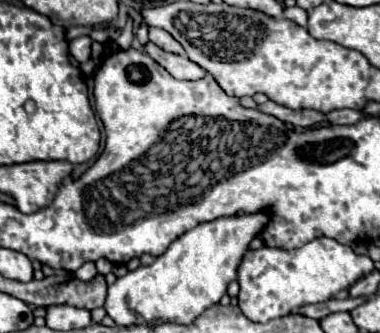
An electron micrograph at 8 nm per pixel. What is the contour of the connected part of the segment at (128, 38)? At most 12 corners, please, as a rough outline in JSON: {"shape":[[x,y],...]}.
{"shape":[[129,17],[127,29],[115,41],[121,50],[130,48],[134,34],[131,29],[133,18]]}

